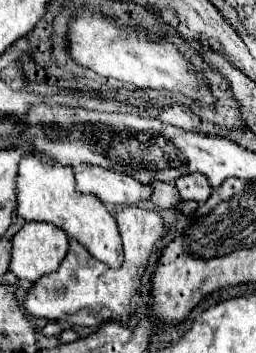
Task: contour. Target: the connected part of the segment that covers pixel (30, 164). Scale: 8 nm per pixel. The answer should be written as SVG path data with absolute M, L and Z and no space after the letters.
M36 155L22 157L16 175L16 195L18 195L18 215L26 221L46 221L66 231L70 239L80 241L92 257L104 265L118 269L124 261L122 241L116 227L116 219L106 211L104 203L94 195L76 195L72 169L66 167L44 167Z

